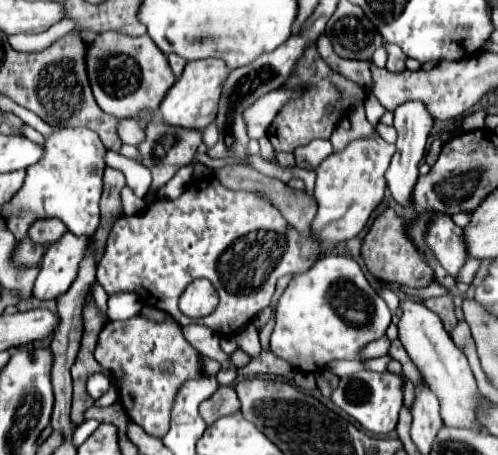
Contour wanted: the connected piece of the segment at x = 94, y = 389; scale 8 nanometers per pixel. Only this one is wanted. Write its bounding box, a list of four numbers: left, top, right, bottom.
[88,374,108,400]

